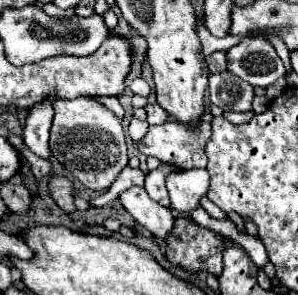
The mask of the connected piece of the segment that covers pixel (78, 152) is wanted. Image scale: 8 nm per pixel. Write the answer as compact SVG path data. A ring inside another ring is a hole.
M58 99L54 103L54 123L50 129L50 151L68 173L92 191L106 191L128 165L126 137L120 119L96 99Z

